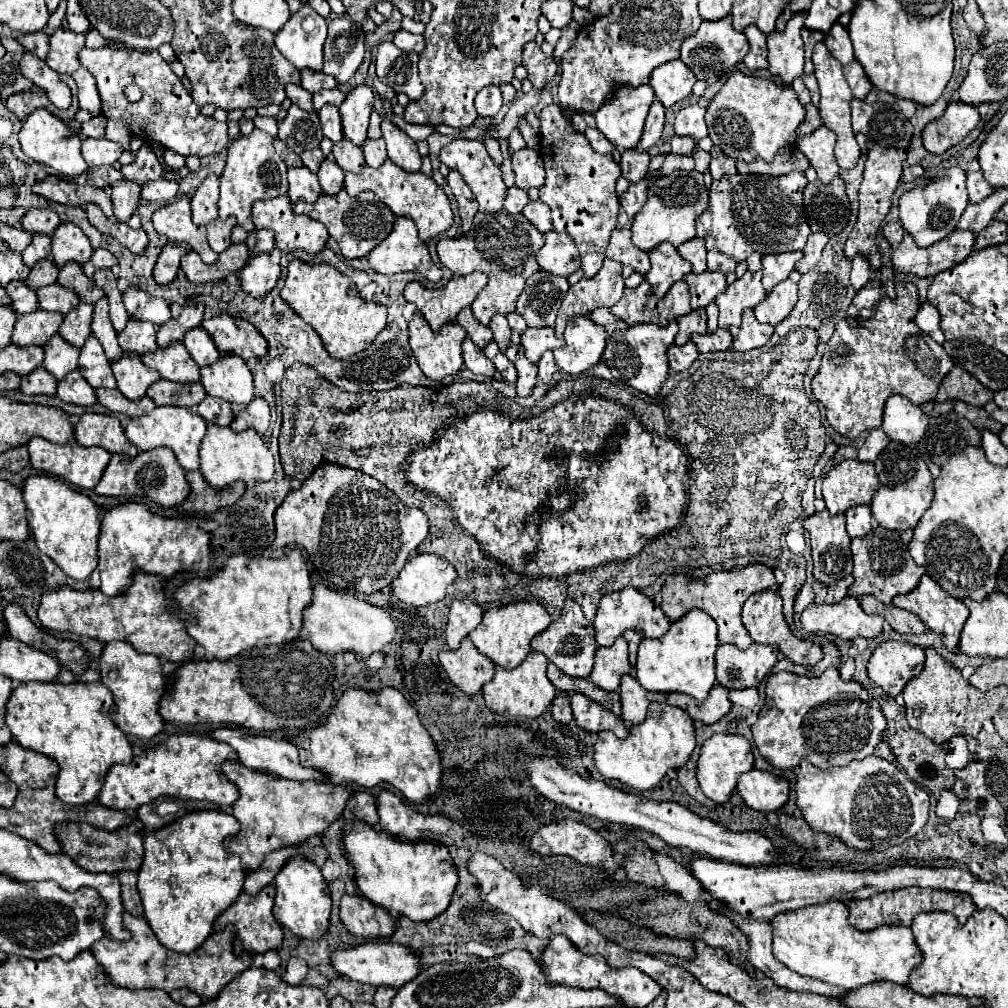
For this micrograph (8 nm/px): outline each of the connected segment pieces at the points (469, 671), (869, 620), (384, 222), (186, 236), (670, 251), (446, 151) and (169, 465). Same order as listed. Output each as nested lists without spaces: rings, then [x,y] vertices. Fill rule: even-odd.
[[[464,638],[458,650],[440,652],[440,664],[448,678],[466,694],[476,694],[494,676],[494,664],[490,658],[480,654],[470,638]]]
[[[846,596],[842,602],[836,604],[810,604],[804,612],[802,612],[802,628],[806,632],[826,632],[826,634],[834,634],[838,638],[844,640],[854,640],[858,636],[862,638],[876,638],[882,632],[882,624],[884,624],[884,616],[880,614],[866,614],[860,608],[860,602],[852,596]]]
[[[342,188],[334,196],[322,192],[314,204],[306,200],[298,200],[294,204],[294,212],[320,220],[328,228],[330,236],[340,244],[340,254],[348,260],[368,256],[368,252],[376,248],[392,232],[396,220],[392,210],[384,202],[380,202],[380,198],[374,192],[360,192],[358,196],[350,196],[346,188]]]
[[[180,196],[176,202],[158,208],[152,216],[152,224],[160,236],[168,238],[168,242],[188,244],[204,262],[212,264],[218,258],[218,254],[208,246],[204,228],[198,228],[190,220],[190,196]],[[182,206],[186,206],[186,210],[182,210]]]
[[[662,242],[654,250],[650,250],[648,256],[650,256],[652,268],[646,274],[646,280],[650,282],[654,294],[658,298],[664,298],[670,286],[682,280],[690,272],[690,264],[684,262],[684,258],[678,254],[678,250],[670,242]]]
[[[452,140],[450,144],[446,144],[440,150],[440,162],[446,164],[452,170],[458,170],[466,184],[472,188],[478,204],[480,204],[480,212],[498,212],[502,210],[502,202],[506,198],[506,184],[502,180],[502,170],[500,166],[490,158],[486,146],[478,140]]]
[[[166,446],[138,454],[136,458],[124,454],[112,454],[102,480],[94,488],[96,494],[104,496],[148,496],[162,506],[178,506],[190,494],[190,484],[186,482],[186,472],[178,464],[174,452]]]

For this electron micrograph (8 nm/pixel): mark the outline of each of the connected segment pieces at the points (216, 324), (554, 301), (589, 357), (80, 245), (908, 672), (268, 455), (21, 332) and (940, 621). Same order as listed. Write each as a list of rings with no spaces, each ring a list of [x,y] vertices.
[[[220,314],[214,318],[202,320],[202,328],[212,336],[216,348],[222,354],[236,354],[236,356],[242,356],[244,360],[252,356],[262,358],[266,354],[266,348],[268,348],[266,340],[248,320]]]
[[[544,270],[528,276],[526,288],[518,296],[516,310],[526,320],[528,326],[554,326],[556,312],[564,300],[566,290],[570,288],[564,276],[556,276]]]
[[[572,316],[564,332],[566,344],[554,350],[560,370],[568,374],[582,374],[592,368],[606,346],[606,330],[594,324],[588,316]]]
[[[62,222],[52,236],[52,260],[58,266],[64,266],[70,260],[84,264],[90,256],[92,246],[84,232],[72,222]]]
[[[886,640],[876,646],[868,660],[868,676],[886,694],[902,692],[908,678],[920,674],[924,666],[924,648],[902,640]]]
[[[208,426],[208,432],[202,440],[200,452],[200,472],[214,488],[224,488],[236,480],[270,480],[274,476],[274,456],[270,448],[262,442],[260,434],[252,428],[234,432],[230,426]]]
[[[36,310],[30,314],[22,314],[16,320],[12,342],[18,346],[44,346],[50,336],[54,336],[62,324],[62,314],[60,312],[46,312],[46,310]]]
[[[924,574],[924,576],[920,578],[918,586],[916,586],[912,592],[896,596],[896,598],[892,600],[892,604],[898,606],[898,608],[904,608],[904,610],[908,610],[908,612],[918,614],[918,616],[924,620],[924,624],[928,626],[928,630],[940,634],[940,638],[942,638],[942,642],[944,642],[944,646],[946,646],[948,650],[956,650],[958,638],[960,638],[960,628],[964,626],[964,620],[968,618],[968,608],[966,608],[964,602],[960,602],[958,598],[950,596],[944,588],[940,588],[930,576]]]

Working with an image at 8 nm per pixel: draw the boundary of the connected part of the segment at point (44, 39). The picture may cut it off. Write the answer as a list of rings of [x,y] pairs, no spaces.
[[[40,30],[40,32],[30,32],[30,34],[18,34],[16,40],[30,52],[34,52],[38,58],[46,58],[48,54],[48,36]]]

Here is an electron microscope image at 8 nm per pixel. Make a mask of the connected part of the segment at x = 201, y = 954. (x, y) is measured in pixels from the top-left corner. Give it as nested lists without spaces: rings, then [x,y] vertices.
[[[124,912],[124,928],[132,934],[130,940],[118,942],[110,936],[104,936],[96,944],[92,944],[94,958],[102,964],[106,976],[114,984],[124,984],[128,988],[160,988],[166,992],[172,992],[176,988],[190,988],[198,996],[210,1000],[220,994],[220,990],[242,970],[246,970],[246,962],[242,962],[234,950],[234,934],[228,930],[212,932],[206,942],[192,954],[176,954],[168,948],[164,948],[154,932],[148,928],[148,922],[142,916],[132,916]]]

